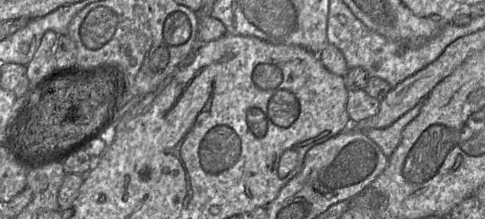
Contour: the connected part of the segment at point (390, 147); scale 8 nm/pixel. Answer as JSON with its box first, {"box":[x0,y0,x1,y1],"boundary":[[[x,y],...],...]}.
{"box":[362,101,422,157],"boundary":[[[422,101],[402,115],[392,125],[382,129],[368,129],[362,131],[389,157],[401,141],[401,136],[406,125],[411,122],[420,112]]]}

